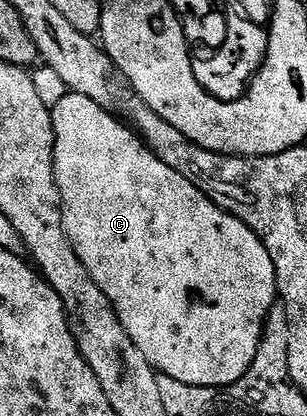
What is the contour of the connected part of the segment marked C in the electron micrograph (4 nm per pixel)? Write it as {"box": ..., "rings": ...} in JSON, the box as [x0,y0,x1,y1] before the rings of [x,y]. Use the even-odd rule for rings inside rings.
{"box":[50,93,278,387],"rings":[[[66,93],[52,109],[50,119],[54,125],[54,175],[58,195],[62,197],[66,235],[76,256],[80,256],[80,264],[84,264],[84,268],[88,268],[88,276],[96,280],[96,288],[108,296],[112,308],[118,313],[120,324],[124,324],[124,332],[132,336],[132,344],[144,352],[144,360],[148,360],[148,364],[159,374],[172,376],[172,380],[180,380],[180,384],[220,387],[240,380],[244,372],[248,372],[252,360],[256,360],[262,329],[266,327],[266,318],[278,298],[276,268],[272,264],[272,256],[268,256],[268,248],[264,248],[261,240],[235,214],[222,210],[212,199],[204,196],[204,192],[200,192],[192,180],[184,180],[176,168],[168,168],[168,164],[157,158],[125,122],[100,108],[100,104],[88,100],[88,96]]]}

